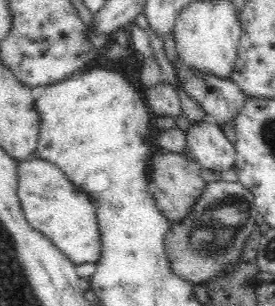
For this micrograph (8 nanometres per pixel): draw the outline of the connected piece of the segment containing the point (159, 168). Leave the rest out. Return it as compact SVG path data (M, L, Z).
M161 149L151 157L150 167L150 191L155 204L166 220L172 223L180 223L195 204L196 198L202 195L206 181L201 177L201 167L197 163L191 163L182 153L163 153Z

